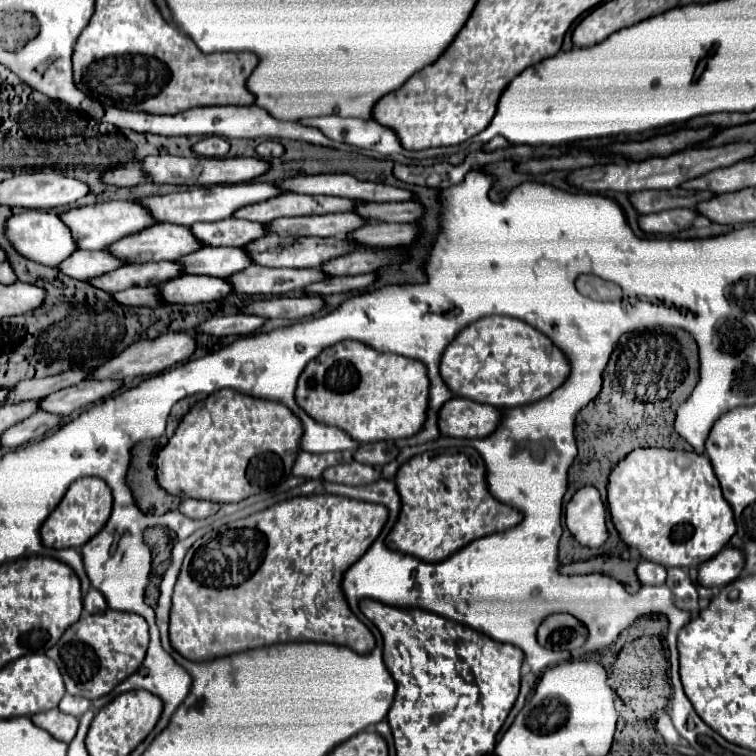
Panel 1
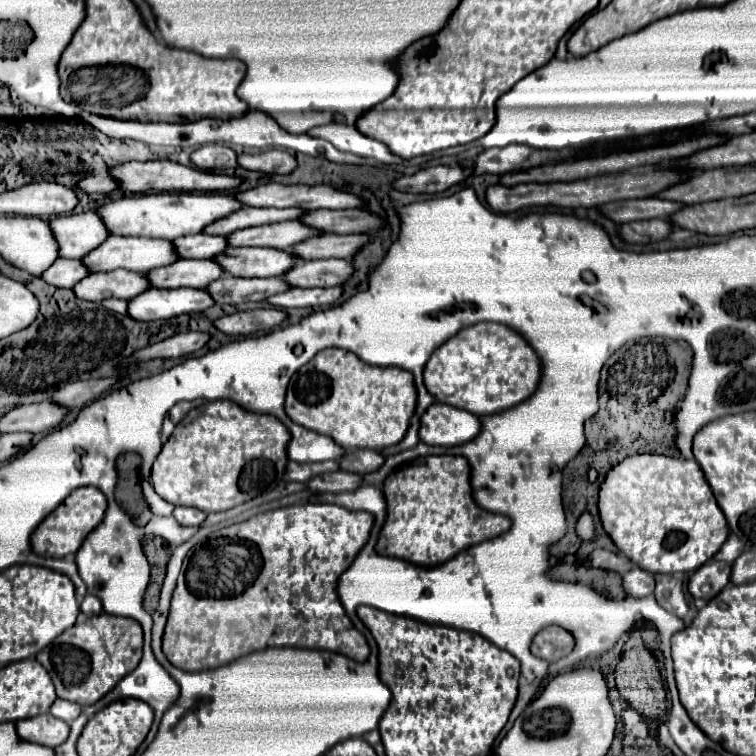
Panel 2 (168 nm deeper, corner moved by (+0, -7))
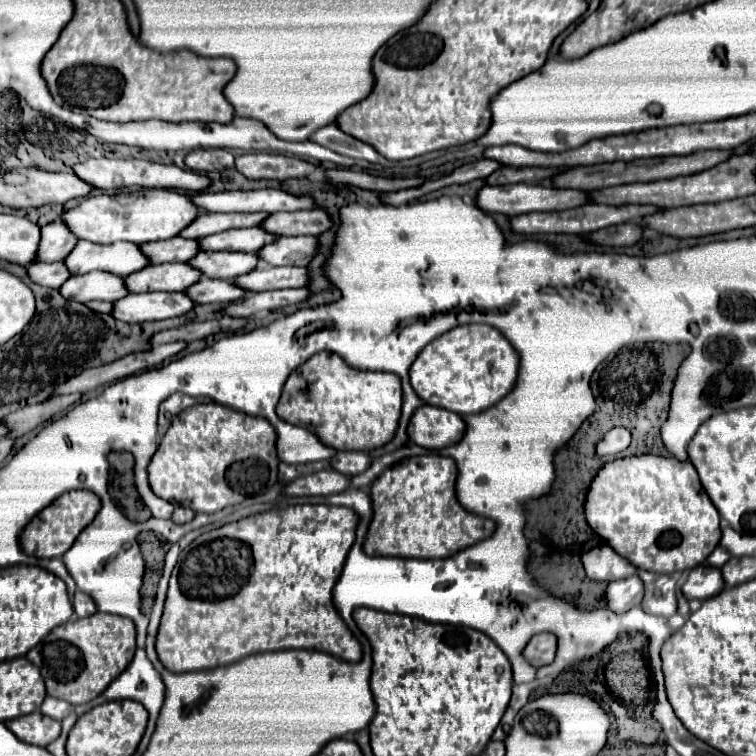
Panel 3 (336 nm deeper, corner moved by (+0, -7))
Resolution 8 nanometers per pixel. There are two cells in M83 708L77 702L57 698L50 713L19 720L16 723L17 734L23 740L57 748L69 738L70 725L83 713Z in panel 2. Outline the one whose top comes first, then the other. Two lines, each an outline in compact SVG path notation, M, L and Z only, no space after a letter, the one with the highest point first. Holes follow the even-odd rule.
M57 698L55 702L53 702L53 705L51 705L50 714L71 725L73 721L83 713L83 708L84 707L81 706L81 704L77 704L77 702Z
M47 713L19 720L16 723L16 730L23 740L57 748L69 738L71 728L64 720Z

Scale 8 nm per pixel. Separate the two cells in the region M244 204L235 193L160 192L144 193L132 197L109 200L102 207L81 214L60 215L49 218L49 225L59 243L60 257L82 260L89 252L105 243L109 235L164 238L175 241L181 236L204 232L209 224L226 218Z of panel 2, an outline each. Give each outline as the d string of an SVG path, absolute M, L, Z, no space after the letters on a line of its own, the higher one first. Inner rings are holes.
M160 192L144 193L132 197L109 200L102 207L95 208L96 213L108 225L110 235L134 236L145 238L164 238L175 241L181 236L204 232L209 224L226 218L244 204L237 200L235 193L190 193Z
M95 209L49 218L49 225L59 243L61 258L82 260L110 235L108 225Z

